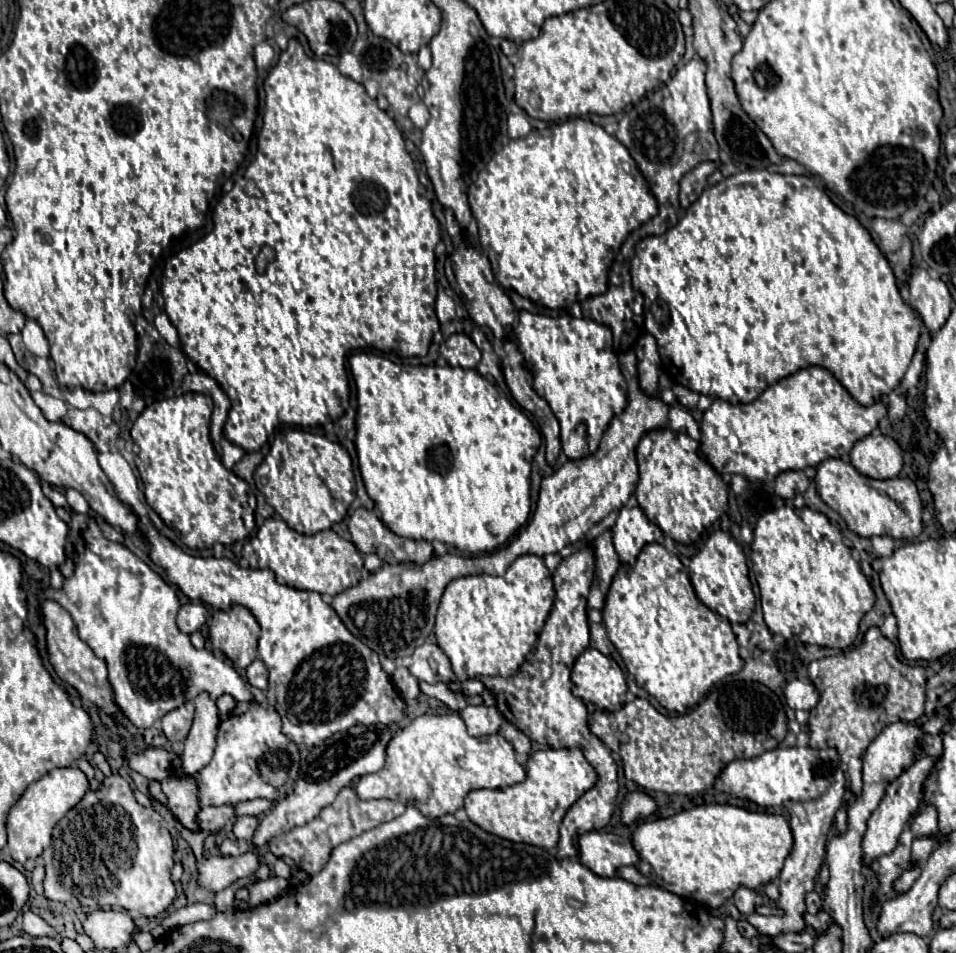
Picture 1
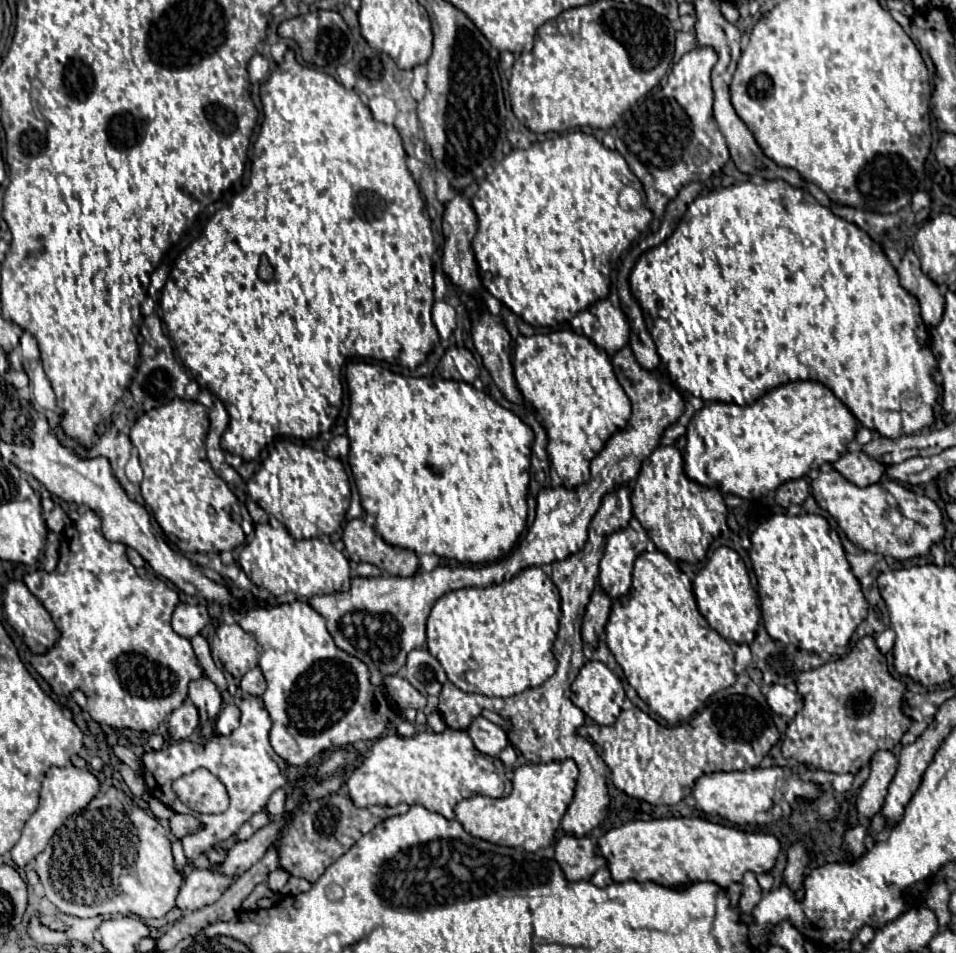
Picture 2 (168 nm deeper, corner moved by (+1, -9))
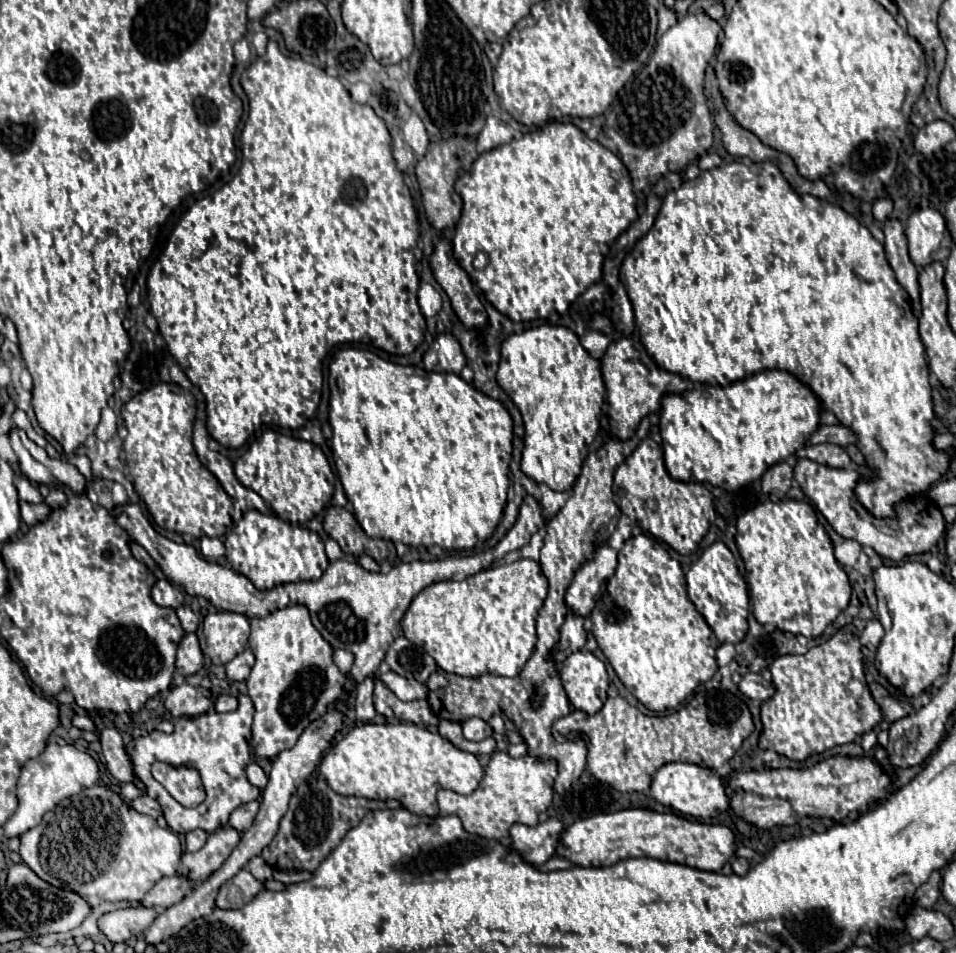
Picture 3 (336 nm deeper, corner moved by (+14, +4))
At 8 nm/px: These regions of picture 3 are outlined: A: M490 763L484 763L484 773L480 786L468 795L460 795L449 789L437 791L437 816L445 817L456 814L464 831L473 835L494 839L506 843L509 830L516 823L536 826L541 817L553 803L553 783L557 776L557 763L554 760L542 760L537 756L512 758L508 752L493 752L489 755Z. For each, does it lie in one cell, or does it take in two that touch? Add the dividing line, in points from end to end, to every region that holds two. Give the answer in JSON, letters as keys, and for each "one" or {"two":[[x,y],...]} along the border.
{"A":"one"}

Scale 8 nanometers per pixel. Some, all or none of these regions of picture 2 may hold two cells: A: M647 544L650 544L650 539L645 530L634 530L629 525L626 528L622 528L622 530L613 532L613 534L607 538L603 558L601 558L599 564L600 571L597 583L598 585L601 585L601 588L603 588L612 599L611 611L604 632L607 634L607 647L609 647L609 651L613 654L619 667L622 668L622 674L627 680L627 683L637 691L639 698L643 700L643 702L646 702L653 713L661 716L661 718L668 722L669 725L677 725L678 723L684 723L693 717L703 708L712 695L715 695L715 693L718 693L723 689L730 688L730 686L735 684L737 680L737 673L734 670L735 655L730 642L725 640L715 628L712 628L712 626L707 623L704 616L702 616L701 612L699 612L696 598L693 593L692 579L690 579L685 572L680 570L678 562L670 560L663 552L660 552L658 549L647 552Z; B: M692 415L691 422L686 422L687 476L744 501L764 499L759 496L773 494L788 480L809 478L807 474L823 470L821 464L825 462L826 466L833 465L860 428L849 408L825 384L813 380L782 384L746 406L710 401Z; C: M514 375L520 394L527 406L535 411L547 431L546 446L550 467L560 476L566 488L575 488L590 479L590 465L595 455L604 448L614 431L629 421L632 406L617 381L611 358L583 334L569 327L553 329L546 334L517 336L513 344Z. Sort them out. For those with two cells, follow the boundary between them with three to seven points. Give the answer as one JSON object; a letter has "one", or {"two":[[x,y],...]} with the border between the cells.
{"A":{"two":[[645,551],[633,562],[630,587],[623,595],[612,600]]},"B":"one","C":"one"}

